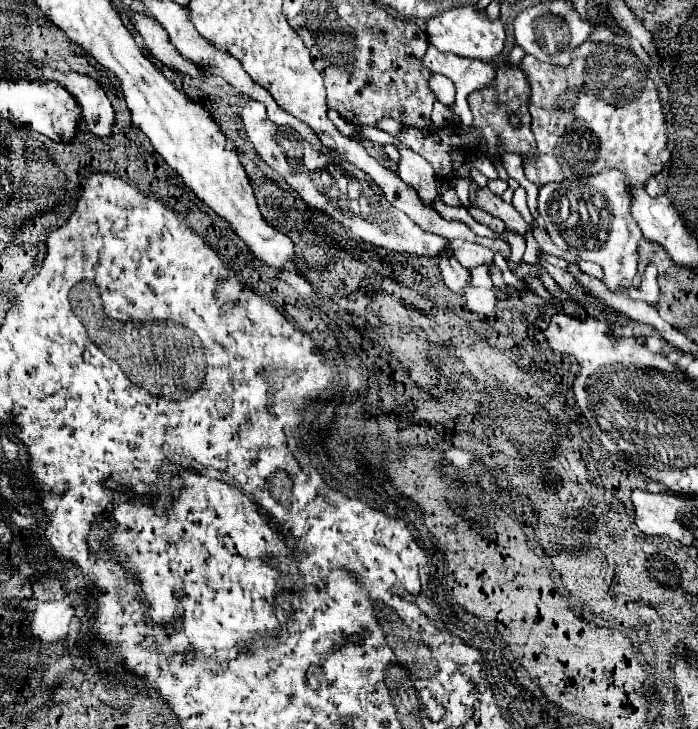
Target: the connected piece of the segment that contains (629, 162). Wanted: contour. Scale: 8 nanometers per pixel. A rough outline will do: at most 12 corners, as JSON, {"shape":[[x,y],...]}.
{"shape":[[605,24],[567,68],[525,54],[537,184],[661,172],[637,42]]}

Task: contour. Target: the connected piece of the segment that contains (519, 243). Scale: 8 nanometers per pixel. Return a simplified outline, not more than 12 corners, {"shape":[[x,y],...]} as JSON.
{"shape":[[507,232],[511,246],[508,267],[513,273],[523,259],[525,240],[514,232]]}

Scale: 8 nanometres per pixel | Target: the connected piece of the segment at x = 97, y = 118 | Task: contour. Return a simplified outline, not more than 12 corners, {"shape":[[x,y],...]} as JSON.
{"shape":[[41,72],[71,92],[81,122],[101,138],[111,134],[115,112],[95,78],[59,72]]}

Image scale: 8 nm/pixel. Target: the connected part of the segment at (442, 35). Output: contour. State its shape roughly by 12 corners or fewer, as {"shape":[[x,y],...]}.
{"shape":[[457,6],[427,20],[439,52],[491,62],[505,28],[477,6]]}

